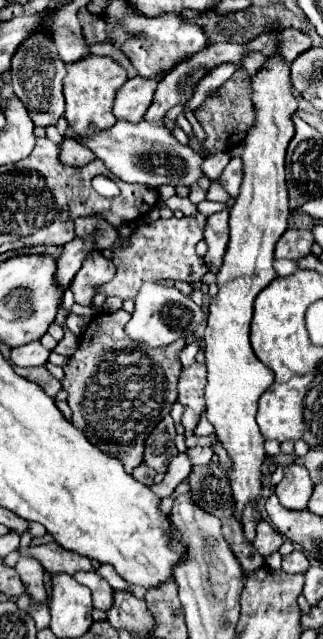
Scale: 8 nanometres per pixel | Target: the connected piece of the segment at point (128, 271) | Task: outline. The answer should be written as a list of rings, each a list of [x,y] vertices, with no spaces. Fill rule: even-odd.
[[[198,213],[195,217],[170,218],[156,220],[150,224],[138,226],[138,230],[130,236],[130,246],[114,252],[112,262],[116,264],[116,276],[98,288],[98,292],[106,296],[118,296],[122,300],[134,298],[144,282],[160,282],[160,280],[184,280],[184,282],[200,282],[208,272],[204,260],[196,254],[196,244],[203,239],[203,231],[207,216]]]

